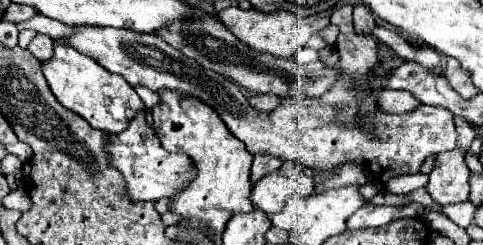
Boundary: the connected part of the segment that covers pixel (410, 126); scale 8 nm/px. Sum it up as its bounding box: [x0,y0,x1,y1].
[62,27,456,183]

